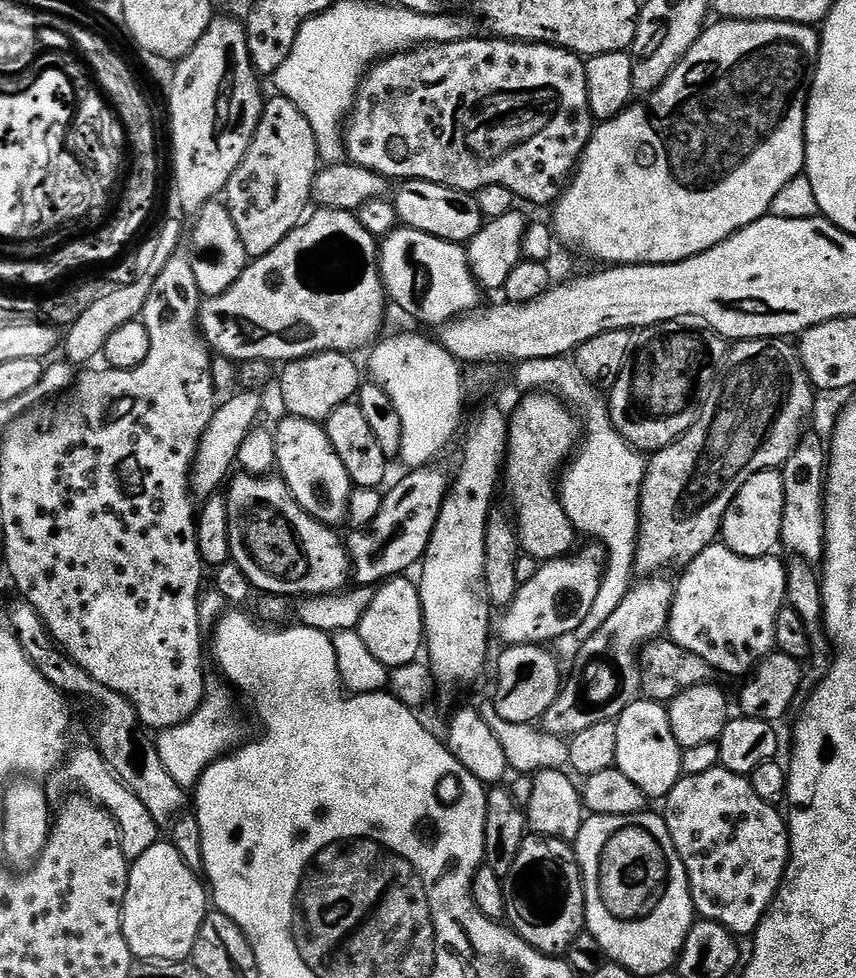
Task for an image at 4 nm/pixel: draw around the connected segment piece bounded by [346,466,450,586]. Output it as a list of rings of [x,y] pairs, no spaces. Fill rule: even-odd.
[[[416,466],[411,469],[412,472],[409,476],[404,476],[396,485],[393,486],[389,492],[385,491],[383,493],[383,500],[381,502],[381,509],[378,510],[377,517],[374,518],[365,528],[358,528],[349,531],[349,536],[346,536],[346,547],[348,550],[348,558],[352,562],[352,567],[354,569],[354,580],[357,585],[360,586],[376,586],[381,582],[393,579],[398,576],[403,576],[405,574],[411,573],[412,571],[423,561],[426,550],[428,549],[428,543],[430,542],[430,534],[434,534],[434,522],[438,522],[438,510],[442,510],[442,502],[446,498],[448,493],[448,485],[450,483],[449,473],[444,473],[442,469],[436,468],[437,466]]]

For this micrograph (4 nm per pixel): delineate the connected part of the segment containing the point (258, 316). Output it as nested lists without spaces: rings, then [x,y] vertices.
[[[317,207],[315,211],[290,234],[286,234],[286,238],[282,238],[270,254],[255,257],[230,290],[207,297],[201,303],[200,334],[217,357],[225,356],[235,362],[287,362],[313,356],[315,352],[356,354],[359,348],[367,349],[377,343],[386,305],[377,237],[368,233],[366,226],[362,226],[362,222],[358,222],[351,212],[322,207]]]

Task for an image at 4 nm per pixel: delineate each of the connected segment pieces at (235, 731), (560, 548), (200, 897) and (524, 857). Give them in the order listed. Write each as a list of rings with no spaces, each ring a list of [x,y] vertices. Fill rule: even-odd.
[[[209,679],[205,683],[204,701],[196,713],[188,720],[183,720],[178,726],[163,729],[154,740],[166,770],[174,774],[174,782],[178,782],[178,786],[182,786],[185,790],[195,789],[202,774],[215,760],[241,747],[246,740],[244,720],[236,709],[237,697],[233,689],[223,679],[215,679]]]
[[[528,394],[524,398],[510,412],[507,421],[508,446],[502,467],[502,484],[508,487],[508,496],[512,499],[511,511],[521,549],[537,562],[563,560],[577,547],[578,531],[560,504],[558,473],[581,439],[582,424],[577,413],[554,395]]]
[[[171,842],[150,846],[142,858],[131,861],[124,899],[124,937],[137,961],[187,961],[209,911],[210,892],[205,881],[182,862],[182,854]]]
[[[529,835],[503,882],[507,927],[534,946],[534,950],[547,956],[563,957],[570,942],[586,928],[584,878],[573,845],[549,836]]]

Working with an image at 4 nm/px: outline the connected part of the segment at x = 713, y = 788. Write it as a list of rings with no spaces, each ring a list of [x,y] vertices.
[[[719,766],[706,770],[706,774],[681,775],[679,782],[663,797],[662,804],[664,825],[688,875],[695,915],[722,925],[737,937],[751,937],[772,905],[788,865],[788,826],[781,809],[762,802],[754,794],[749,777]]]

